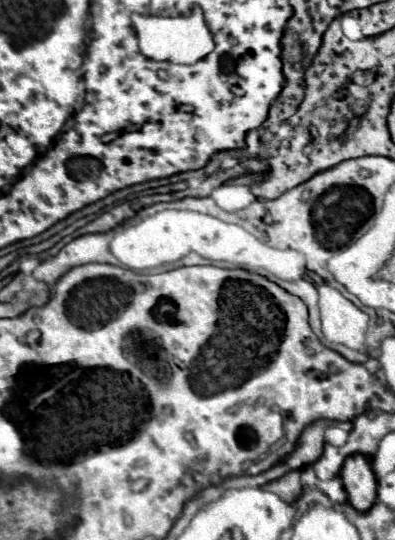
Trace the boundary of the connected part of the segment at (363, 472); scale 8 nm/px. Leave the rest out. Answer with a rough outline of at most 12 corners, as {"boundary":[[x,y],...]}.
{"boundary":[[363,454],[343,462],[349,504],[361,512],[375,504],[377,480]]}

